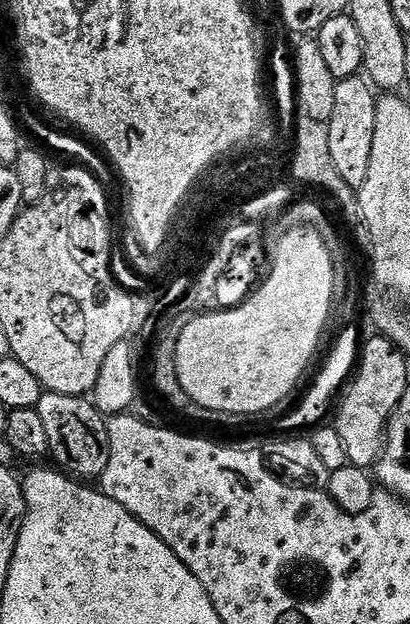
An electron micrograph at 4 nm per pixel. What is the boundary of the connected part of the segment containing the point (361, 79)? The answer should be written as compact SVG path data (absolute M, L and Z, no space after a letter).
M365 74L348 76L337 81L335 86L335 110L327 122L331 157L343 182L354 190L360 190L363 182L367 182L367 170L371 170L371 146L375 146L375 110L378 99L378 89Z

